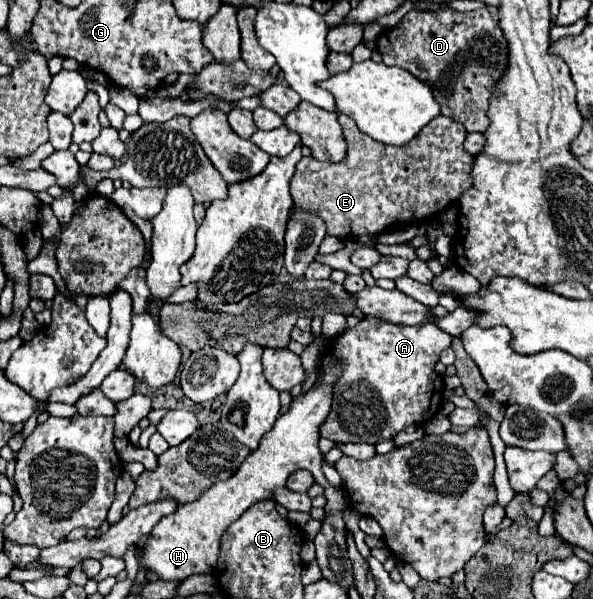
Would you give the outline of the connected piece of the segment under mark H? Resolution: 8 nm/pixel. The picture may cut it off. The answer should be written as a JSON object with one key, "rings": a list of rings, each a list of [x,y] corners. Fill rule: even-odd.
{"rings":[[[329,365],[323,373],[323,379],[319,379],[309,393],[295,397],[291,401],[289,411],[277,417],[273,429],[261,439],[259,447],[251,451],[251,455],[241,463],[239,471],[231,479],[215,483],[215,487],[205,491],[193,503],[179,505],[175,513],[163,517],[159,525],[153,527],[151,537],[141,555],[143,569],[155,571],[163,581],[181,581],[191,575],[211,573],[217,563],[223,531],[233,521],[237,521],[243,515],[243,511],[247,511],[251,505],[263,499],[271,499],[271,491],[283,487],[287,477],[297,469],[311,471],[315,482],[323,487],[324,495],[327,497],[325,513],[347,509],[345,491],[331,486],[323,474],[323,454],[317,447],[319,427],[327,417],[327,411],[331,409],[331,387],[335,379],[339,379],[339,365]]]}

